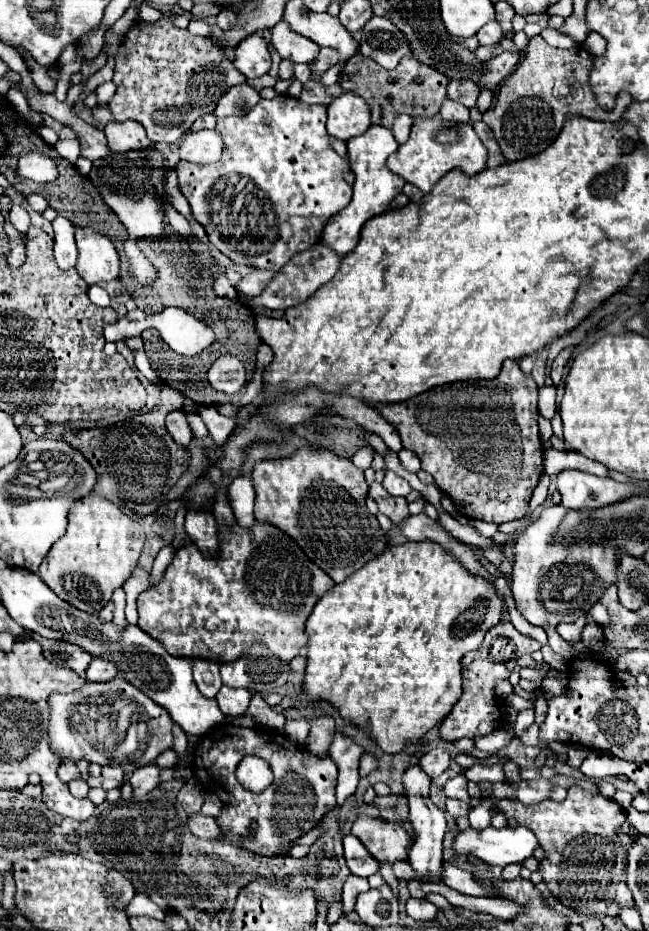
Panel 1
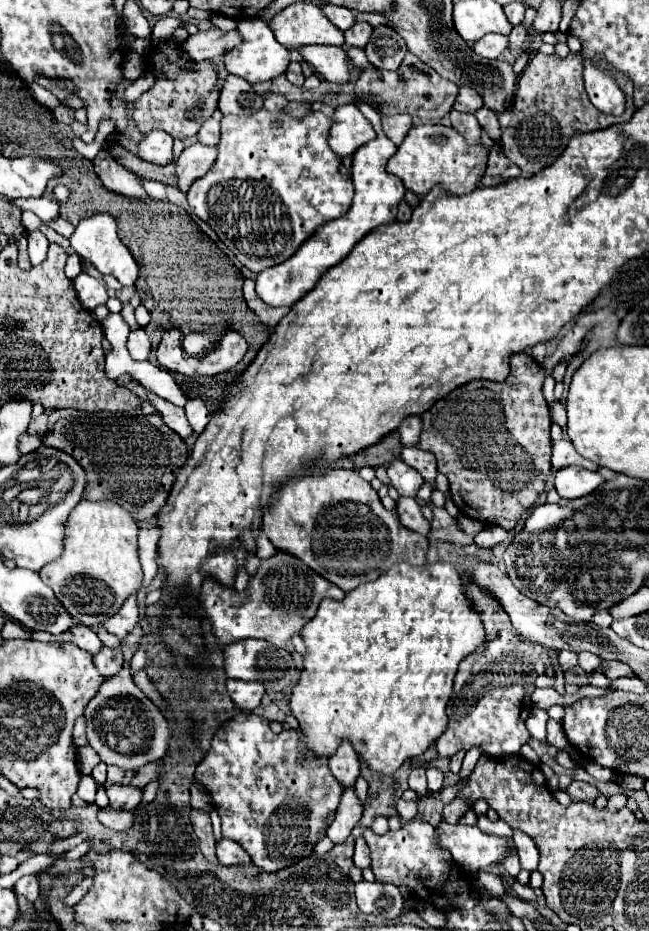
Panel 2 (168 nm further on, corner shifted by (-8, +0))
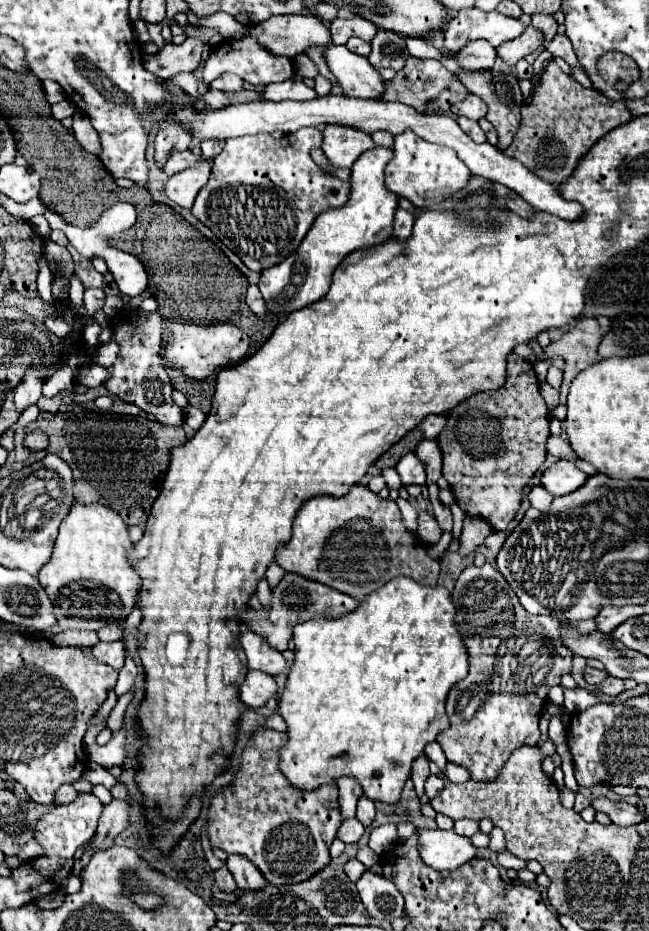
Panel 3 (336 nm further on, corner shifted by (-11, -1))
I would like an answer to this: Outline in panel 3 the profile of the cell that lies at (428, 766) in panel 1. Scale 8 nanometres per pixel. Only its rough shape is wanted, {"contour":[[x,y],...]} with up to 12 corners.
{"contour":[[430,775],[424,791],[428,799],[434,799],[442,789],[444,781]]}

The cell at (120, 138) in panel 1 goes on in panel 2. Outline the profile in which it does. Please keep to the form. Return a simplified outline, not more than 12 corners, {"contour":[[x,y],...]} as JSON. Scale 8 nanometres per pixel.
{"contour":[[151,130],[137,144],[139,158],[171,162],[173,138]]}

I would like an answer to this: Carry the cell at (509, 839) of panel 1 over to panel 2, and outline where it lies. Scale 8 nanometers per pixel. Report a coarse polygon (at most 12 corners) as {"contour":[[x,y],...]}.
{"contour":[[441,822],[439,844],[465,872],[513,854],[507,836]]}

